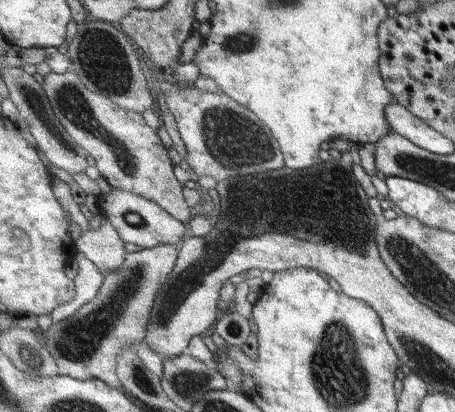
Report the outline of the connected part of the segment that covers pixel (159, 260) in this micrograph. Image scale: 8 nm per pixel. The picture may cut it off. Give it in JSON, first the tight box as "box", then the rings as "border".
{"box":[45,244,180,390],"border":[[[163,244],[155,248],[127,253],[125,263],[107,273],[97,297],[85,303],[73,317],[53,322],[45,334],[47,349],[67,375],[81,381],[100,380],[113,389],[123,390],[118,376],[118,356],[125,350],[144,344],[151,310],[159,290],[167,283],[178,263],[180,245]]]}

